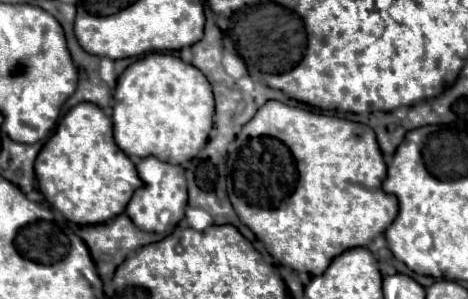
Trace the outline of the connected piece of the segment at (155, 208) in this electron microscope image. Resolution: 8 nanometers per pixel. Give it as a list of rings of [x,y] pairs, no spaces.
[[[144,157],[136,167],[138,167],[138,175],[142,179],[142,187],[138,187],[134,191],[134,195],[126,207],[126,213],[142,231],[166,233],[172,227],[176,227],[178,221],[184,217],[184,207],[188,201],[184,169],[180,165],[164,163],[156,157]]]

